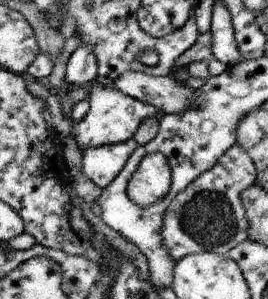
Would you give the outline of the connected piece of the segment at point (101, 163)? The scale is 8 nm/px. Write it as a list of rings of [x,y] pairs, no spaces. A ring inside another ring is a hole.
[[[132,137],[126,142],[106,144],[94,149],[81,149],[81,171],[98,187],[107,188],[123,171],[127,161],[131,159],[138,147],[138,142]]]

